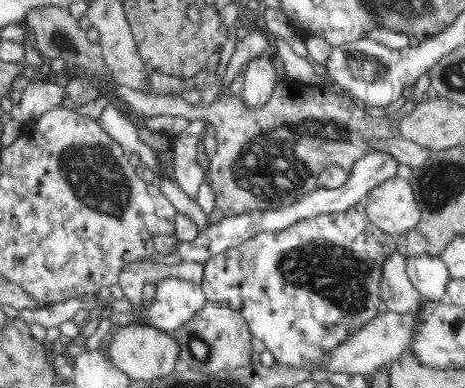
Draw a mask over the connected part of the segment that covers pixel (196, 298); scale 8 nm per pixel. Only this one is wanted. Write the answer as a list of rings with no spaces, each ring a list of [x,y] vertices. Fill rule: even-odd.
[[[176,277],[156,285],[155,301],[149,310],[149,324],[171,335],[183,329],[209,305],[202,285]]]

